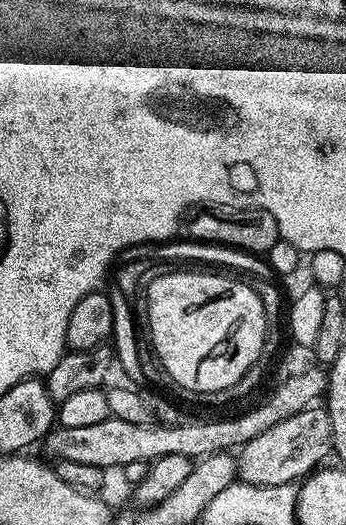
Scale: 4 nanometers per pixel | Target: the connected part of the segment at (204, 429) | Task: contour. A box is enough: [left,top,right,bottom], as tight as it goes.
[42,365,328,469]

